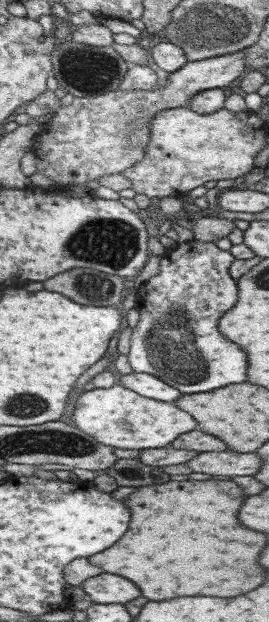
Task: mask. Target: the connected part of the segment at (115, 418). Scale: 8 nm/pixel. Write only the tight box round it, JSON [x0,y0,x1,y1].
[71,386,194,449]

